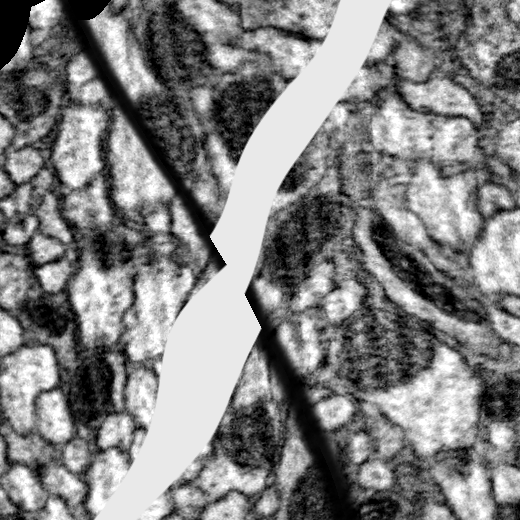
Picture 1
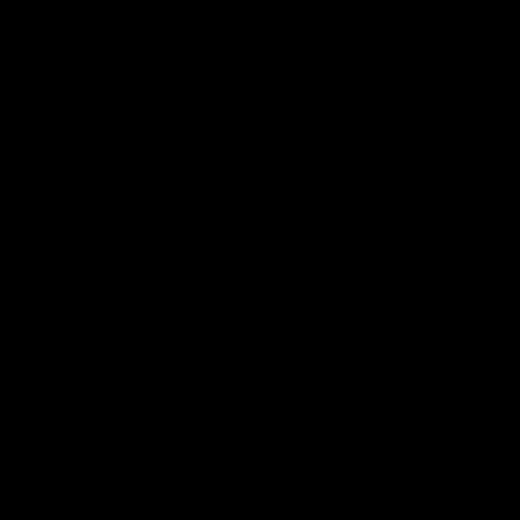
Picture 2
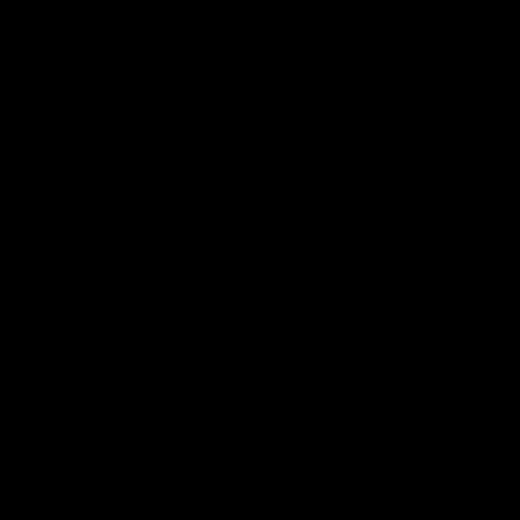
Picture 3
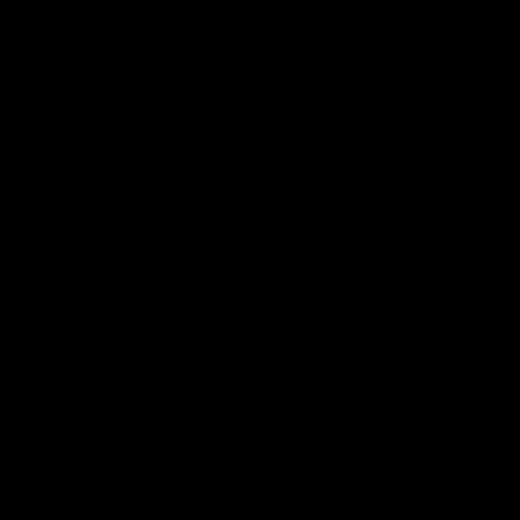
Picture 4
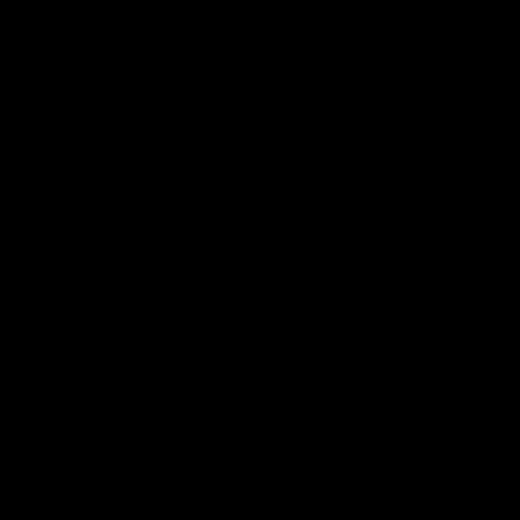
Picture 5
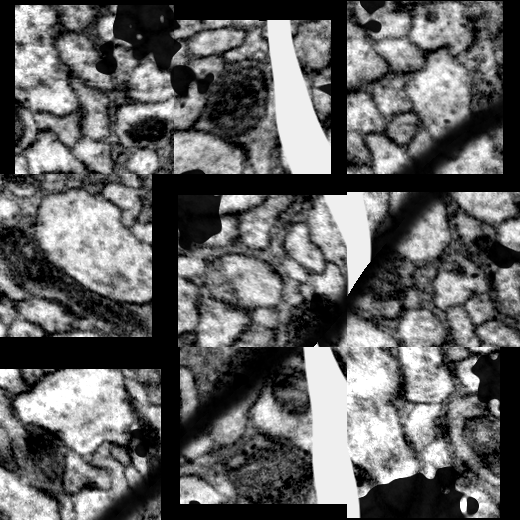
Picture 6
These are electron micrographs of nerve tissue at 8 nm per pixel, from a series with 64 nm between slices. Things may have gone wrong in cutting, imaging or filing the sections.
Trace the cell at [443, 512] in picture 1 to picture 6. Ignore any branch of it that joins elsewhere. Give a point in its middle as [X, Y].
[94, 154]

